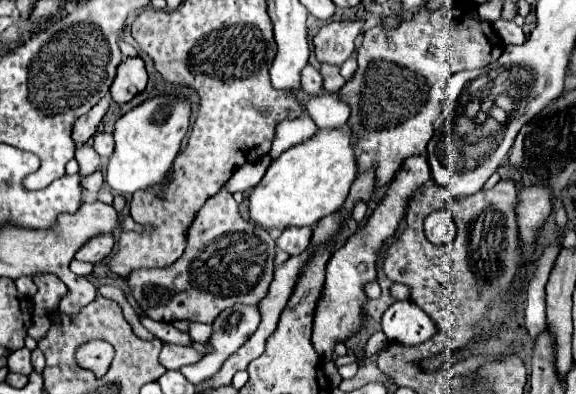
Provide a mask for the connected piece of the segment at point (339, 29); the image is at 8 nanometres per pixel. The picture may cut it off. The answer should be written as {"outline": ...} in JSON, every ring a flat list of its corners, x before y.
{"outline":[[339,20,325,24,313,38,313,52,321,64,341,66,355,50,355,38,361,30,359,20]]}

